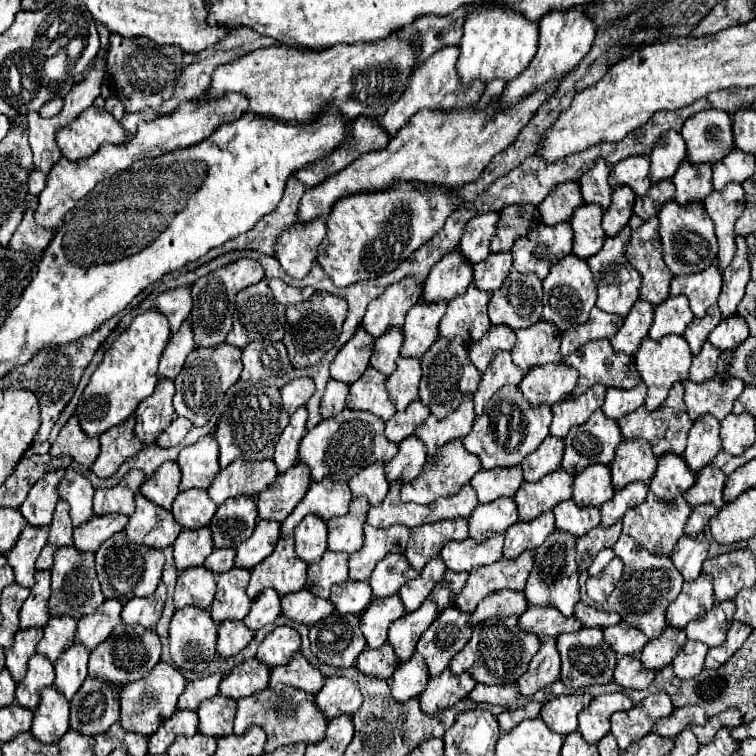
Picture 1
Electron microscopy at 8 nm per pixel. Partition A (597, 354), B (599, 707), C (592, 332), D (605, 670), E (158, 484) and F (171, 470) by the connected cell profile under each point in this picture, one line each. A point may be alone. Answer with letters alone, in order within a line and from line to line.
A
B
C
D
E F

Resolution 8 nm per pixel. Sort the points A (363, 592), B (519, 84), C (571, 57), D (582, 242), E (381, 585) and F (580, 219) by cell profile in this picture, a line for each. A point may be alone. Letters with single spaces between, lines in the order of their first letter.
A
B C
D F
E

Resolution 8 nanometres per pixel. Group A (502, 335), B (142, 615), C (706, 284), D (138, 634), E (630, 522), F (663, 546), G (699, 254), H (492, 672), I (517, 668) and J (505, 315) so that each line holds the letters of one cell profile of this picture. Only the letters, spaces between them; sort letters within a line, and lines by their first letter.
A
B
C
D
E F
G
H I
J

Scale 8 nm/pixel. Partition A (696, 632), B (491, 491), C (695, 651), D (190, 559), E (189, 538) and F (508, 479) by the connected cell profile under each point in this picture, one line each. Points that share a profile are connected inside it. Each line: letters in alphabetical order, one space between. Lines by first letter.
A
B F
C
D E

